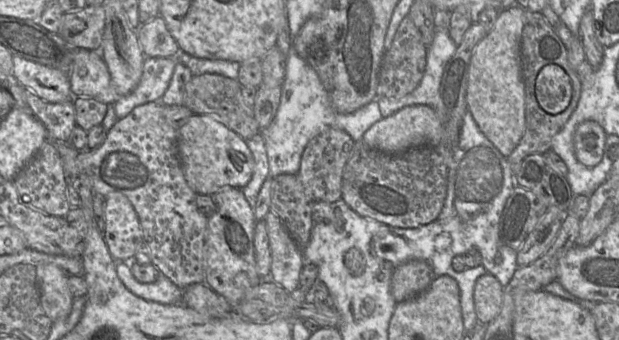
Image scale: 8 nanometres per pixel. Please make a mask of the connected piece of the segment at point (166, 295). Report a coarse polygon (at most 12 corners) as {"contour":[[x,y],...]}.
{"contour":[[117,262],[120,281],[134,295],[164,305],[182,303],[181,289],[164,275],[140,283],[130,263]]}

